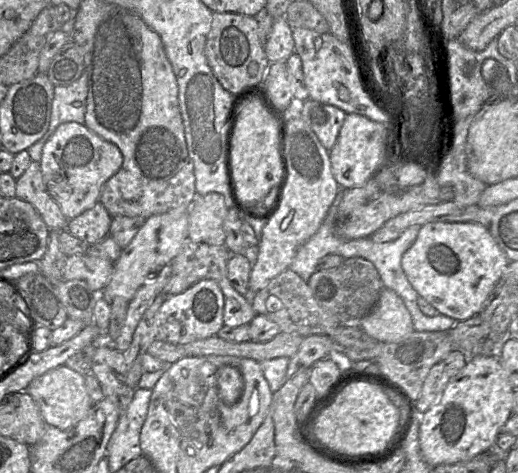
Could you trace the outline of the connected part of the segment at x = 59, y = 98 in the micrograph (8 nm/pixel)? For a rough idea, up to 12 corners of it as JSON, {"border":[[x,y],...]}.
{"border":[[88,76],[54,86],[46,133],[27,149],[40,162],[60,124],[85,125]]}

